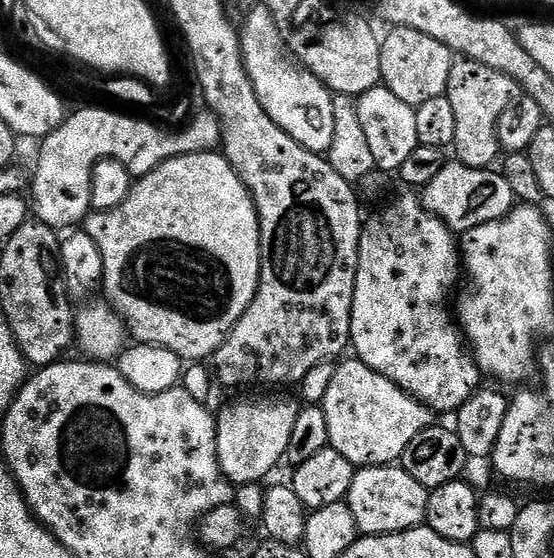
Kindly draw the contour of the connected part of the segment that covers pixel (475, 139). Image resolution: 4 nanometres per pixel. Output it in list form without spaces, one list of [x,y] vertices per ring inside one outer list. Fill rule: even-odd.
[[[476,64],[473,73],[467,76],[462,85],[462,91],[455,98],[455,106],[457,108],[457,125],[459,128],[458,144],[462,144],[464,149],[470,153],[470,160],[478,166],[490,166],[496,157],[497,151],[500,152],[499,132],[502,130],[502,119],[510,114],[509,103],[511,97],[517,99],[521,95],[522,86],[514,77],[504,74],[498,69],[488,67],[485,64]]]

